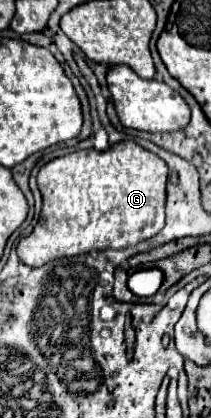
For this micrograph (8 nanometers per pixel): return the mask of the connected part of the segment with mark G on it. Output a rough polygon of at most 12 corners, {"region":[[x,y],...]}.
{"region":[[132,140],[54,158],[18,242],[36,268],[164,228],[166,162]]}

